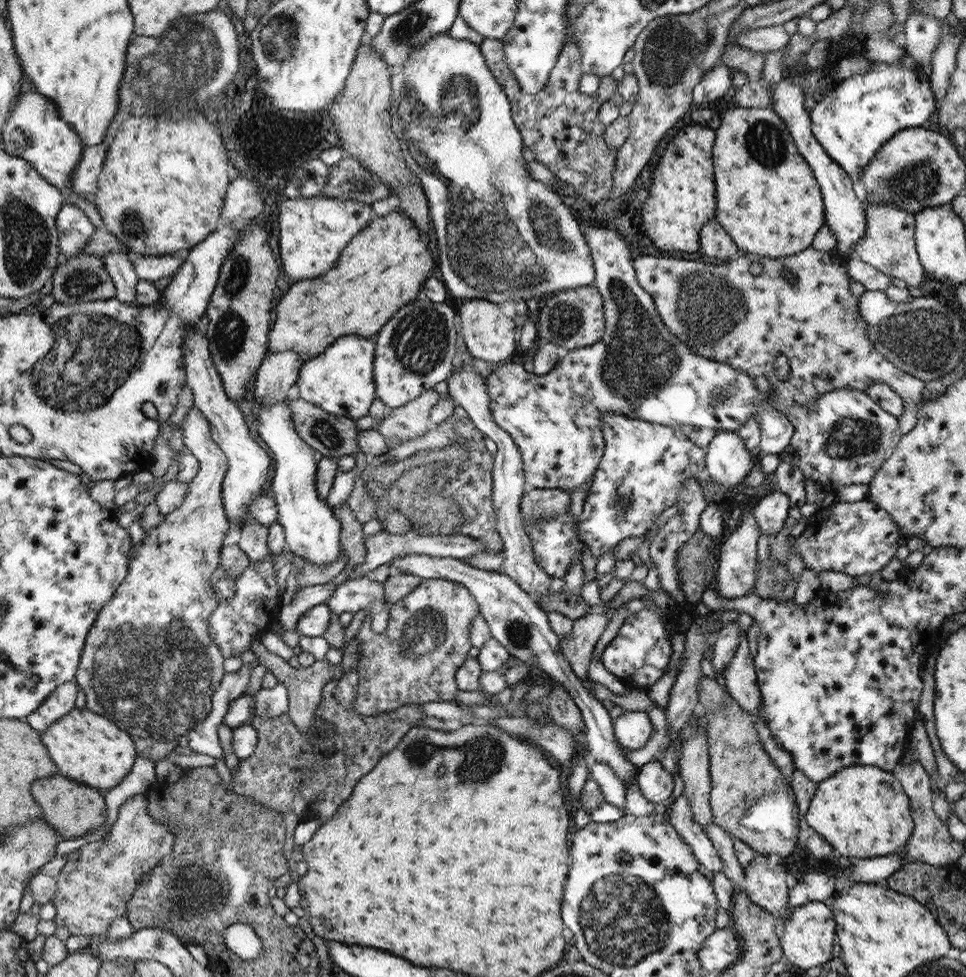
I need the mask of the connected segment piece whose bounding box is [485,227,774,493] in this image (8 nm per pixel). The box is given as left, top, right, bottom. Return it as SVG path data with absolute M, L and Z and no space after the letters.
M588 227L584 228L586 231L585 238L588 240L589 244L589 251L592 252L593 255L593 264L596 268L596 282L594 286L601 291L601 295L604 298L604 305L605 305L605 337L601 339L597 343L597 345L592 345L590 347L583 347L582 349L574 350L574 351L568 351L563 352L559 361L557 361L557 364L555 367L550 371L547 372L544 375L536 375L532 372L527 372L522 365L518 365L512 362L504 363L501 367L498 367L498 369L495 370L495 372L491 372L490 375L486 377L485 383L487 386L488 396L490 397L490 408L492 409L493 417L495 418L495 421L504 429L507 430L507 434L510 435L514 442L518 445L518 448L520 449L522 460L523 460L523 469L524 469L524 480L526 480L526 486L527 488L560 488L562 490L567 490L568 492L572 493L574 492L574 489L580 488L584 483L588 482L592 477L595 476L595 473L597 472L597 466L601 462L601 458L604 456L605 452L605 441L604 441L604 433L602 432L602 421L601 421L601 415L606 412L613 412L614 414L626 414L629 415L629 418L642 418L645 419L646 422L653 422L654 424L663 424L664 426L670 426L679 428L681 424L690 424L694 426L695 428L699 427L706 427L709 429L716 428L716 429L722 429L725 431L733 431L736 432L740 426L743 425L748 419L750 419L754 414L762 407L762 406L774 406L772 404L773 400L770 396L770 391L768 392L768 396L763 397L761 394L761 390L757 387L756 379L752 378L749 374L743 373L741 370L736 370L736 367L727 365L723 362L718 362L714 359L704 358L702 355L699 355L696 351L690 350L689 347L686 347L685 343L682 343L680 339L677 338L676 335L673 334L673 332L669 329L668 326L666 326L665 320L661 318L661 312L657 310L656 303L654 302L653 295L649 293L645 288L643 288L638 282L637 282L637 276L636 276L636 268L633 267L633 262L635 259L635 256L632 256L632 252L630 252L630 248L628 248L628 244L614 232L614 230L608 230L608 228L601 228L601 227Z

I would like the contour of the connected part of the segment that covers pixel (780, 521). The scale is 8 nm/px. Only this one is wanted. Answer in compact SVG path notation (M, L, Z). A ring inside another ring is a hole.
M780 490L768 493L753 509L753 515L761 528L761 534L776 536L780 530L785 530L784 521L790 510L790 499Z

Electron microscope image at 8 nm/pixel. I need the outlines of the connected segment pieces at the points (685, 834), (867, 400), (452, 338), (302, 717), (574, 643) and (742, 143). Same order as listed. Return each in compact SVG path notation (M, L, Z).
M683 793L670 806L670 823L677 828L678 834L692 847L697 854L698 862L710 872L722 872L723 862L716 847L708 838L700 823L696 822L693 807L690 806L687 796Z
M836 389L817 398L813 405L786 409L783 413L794 427L791 445L800 459L799 468L802 474L820 486L828 484L839 489L850 485L870 484L901 442L900 418L874 402L863 390Z
M430 299L409 302L374 336L376 367L373 373L377 379L377 397L389 410L420 397L454 372L452 358L456 356L458 336L454 326L456 313L444 302L435 303Z
M260 640L254 641L249 648L251 648L252 652L257 656L259 664L268 668L276 679L288 688L290 709L287 714L290 720L292 720L292 723L303 733L309 731L313 725L313 716L320 705L324 688L328 682L332 680L331 664L326 659L323 659L302 670L292 667L282 657L276 655L275 652L273 654L270 653L266 647L262 645Z
M614 610L609 613L588 613L576 619L568 638L559 639L562 654L569 660L578 679L589 679L587 672L591 663L592 650L602 632L614 618Z
M770 107L760 108L742 108L728 109L723 112L716 134L716 144L713 146L713 169L716 171L716 195L717 195L717 218L716 220L728 233L728 237L736 245L739 250L743 250L748 254L756 254L758 256L767 256L768 258L778 258L782 256L792 256L793 254L801 253L810 248L812 240L820 228L824 227L824 202L819 182L813 169L809 163L805 161L805 157L800 153L797 143L793 138L791 131L786 122L784 122L780 115Z

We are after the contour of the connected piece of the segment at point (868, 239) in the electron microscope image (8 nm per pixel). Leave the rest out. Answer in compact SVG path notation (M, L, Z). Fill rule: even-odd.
M892 203L866 205L866 234L855 245L854 255L857 258L890 278L898 278L917 287L928 276L917 253L915 216L906 210L900 210Z

